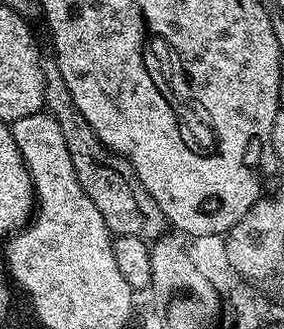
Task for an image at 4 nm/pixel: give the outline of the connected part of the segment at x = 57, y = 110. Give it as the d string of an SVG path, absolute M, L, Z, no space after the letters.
M48 52L44 59L39 59L38 65L42 75L43 105L47 113L51 114L54 120L58 120L58 128L62 128L66 149L70 152L70 160L74 160L78 184L82 184L86 196L94 200L94 208L102 212L102 220L106 220L113 235L129 234L145 240L159 238L166 230L163 212L150 196L150 192L146 192L146 188L138 180L132 165L107 146L103 146L94 128L90 128L86 116L78 112L74 105L74 96L70 96L70 88L66 88L66 80L62 80L62 71L56 63L55 53Z

